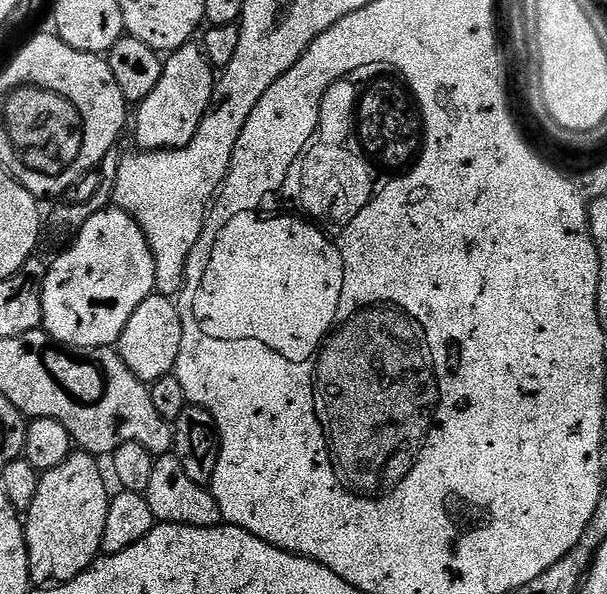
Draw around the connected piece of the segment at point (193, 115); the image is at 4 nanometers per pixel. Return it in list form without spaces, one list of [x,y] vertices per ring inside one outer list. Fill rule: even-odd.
[[[198,42],[186,43],[181,49],[170,52],[166,56],[161,73],[161,81],[145,97],[142,103],[138,104],[136,113],[133,115],[133,127],[135,123],[135,147],[141,151],[175,151],[178,147],[189,145],[197,133],[197,129],[203,120],[203,114],[211,107],[211,100],[215,97],[215,84],[217,82],[216,68],[211,66],[207,60],[207,54],[203,51]]]

